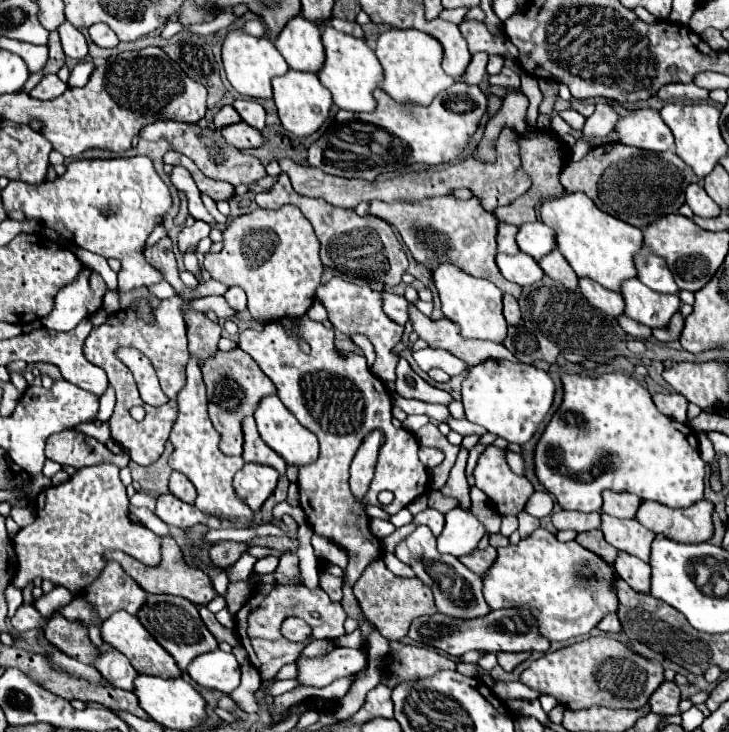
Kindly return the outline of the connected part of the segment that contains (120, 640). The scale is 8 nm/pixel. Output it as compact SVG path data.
M125 611L113 613L101 625L101 639L103 643L121 651L129 659L129 663L135 667L137 673L159 675L159 677L179 677L181 675L181 671L177 671L177 665L173 665L173 657L169 657L169 653L165 653L165 649L161 649L157 641L153 641L153 637L149 637L147 629L139 625L135 615L129 615Z

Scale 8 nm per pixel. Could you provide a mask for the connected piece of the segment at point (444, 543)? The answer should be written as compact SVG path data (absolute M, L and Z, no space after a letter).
M451 509L449 513L445 513L445 529L437 537L437 549L441 553L461 557L477 549L477 543L483 535L485 527L471 511Z

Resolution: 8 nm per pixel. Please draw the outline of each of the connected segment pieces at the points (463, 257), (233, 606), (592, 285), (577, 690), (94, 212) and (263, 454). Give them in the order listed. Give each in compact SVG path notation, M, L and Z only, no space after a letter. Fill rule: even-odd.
M433 197L423 201L393 201L393 203L371 201L367 215L379 217L389 225L393 225L399 231L411 255L415 257L415 261L425 265L429 271L433 271L441 263L453 263L473 277L481 277L495 283L503 293L519 297L521 287L507 281L495 265L497 219L491 213L485 213L485 209L477 205L477 201L473 199L461 201L455 197Z
M249 579L247 581L231 581L229 587L227 587L227 593L225 593L227 611L231 615L235 615L245 605L245 601L249 599L249 595L251 595L251 591L249 591Z
M579 279L579 291L587 297L587 301L591 305L595 305L597 309L601 309L603 313L609 313L613 317L621 315L623 309L625 309L625 303L623 303L623 297L615 291L609 291L605 287L601 287L599 283L591 281L591 279Z
M603 635L545 653L541 659L533 661L527 671L523 671L521 681L531 689L553 695L567 709L585 709L591 705L603 705L609 709L641 709L665 677L659 661L645 659L617 639Z
M149 157L75 159L55 181L45 181L41 185L9 181L1 195L7 211L21 209L27 217L55 229L77 247L101 257L117 257L121 261L119 291L131 291L143 285L149 287L163 281L161 273L157 273L141 253L141 245L145 245L149 233L163 223L165 213L173 205L169 189L157 175ZM101 211L111 211L111 215L103 215Z
M245 417L243 423L243 459L247 463L261 463L261 465L271 465L275 467L281 475L285 473L285 459L277 457L277 453L273 453L273 449L269 449L265 445L265 441L261 441L257 427L253 425L253 417Z

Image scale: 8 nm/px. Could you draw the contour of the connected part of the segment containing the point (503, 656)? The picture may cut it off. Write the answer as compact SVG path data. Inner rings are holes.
M523 651L523 653L499 653L497 661L505 671L513 671L519 663L523 663L527 657L531 655L531 651Z

